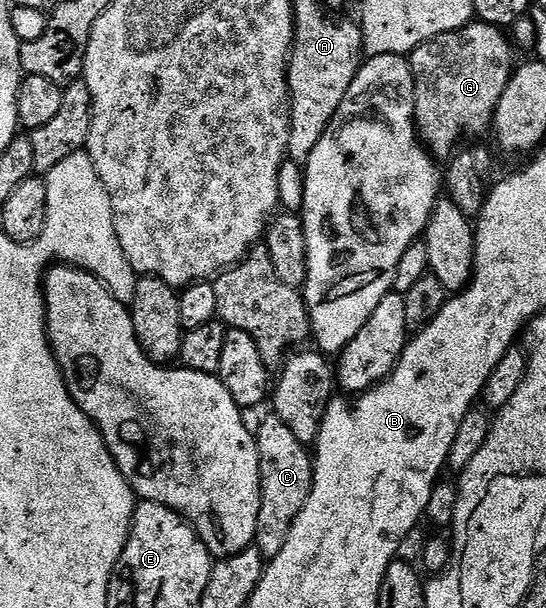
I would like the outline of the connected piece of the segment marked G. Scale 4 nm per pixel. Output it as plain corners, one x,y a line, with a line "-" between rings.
474,20
468,22
462,30
447,32
427,40
413,53
408,55
409,66
413,70
415,88
415,121
417,132
425,147
434,159
448,160
453,157
461,142
461,130
465,134
481,134
493,124
493,113
513,75
515,61
513,50
505,39
506,31
490,22

